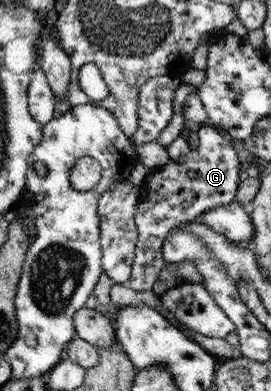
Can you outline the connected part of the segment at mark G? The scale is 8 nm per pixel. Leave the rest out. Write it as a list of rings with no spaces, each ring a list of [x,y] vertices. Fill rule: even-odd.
[[[205,123],[198,130],[199,145],[196,151],[182,155],[180,159],[170,159],[162,167],[151,170],[140,191],[134,220],[138,238],[129,287],[135,291],[151,290],[158,280],[165,263],[162,246],[164,239],[175,227],[197,220],[208,209],[223,207],[234,202],[239,180],[239,160],[237,152],[225,134]]]

